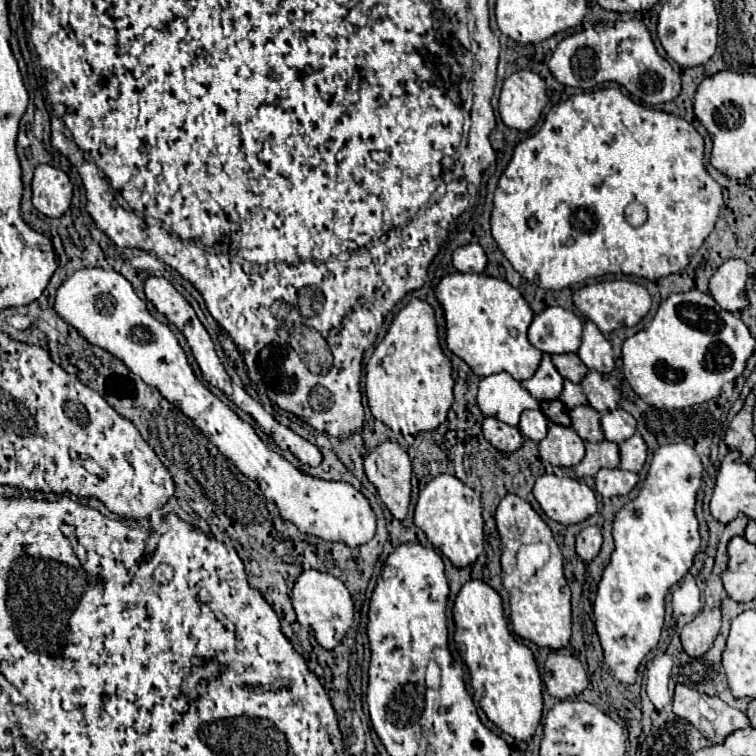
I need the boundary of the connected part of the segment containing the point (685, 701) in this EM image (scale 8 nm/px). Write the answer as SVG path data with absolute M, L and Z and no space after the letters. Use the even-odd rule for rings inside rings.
M675 685L673 713L693 723L713 743L723 743L733 731L749 727L749 717L743 711L685 685Z

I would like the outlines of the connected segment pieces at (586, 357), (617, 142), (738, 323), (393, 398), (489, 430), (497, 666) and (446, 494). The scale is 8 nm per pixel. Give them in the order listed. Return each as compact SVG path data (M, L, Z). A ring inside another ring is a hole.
M585 321L585 325L583 325L583 343L581 343L577 355L589 369L595 369L599 373L611 373L615 367L613 349L611 349L609 341L591 321Z
M611 87L611 89L591 91L591 93L577 93L577 95L569 97L567 101L555 105L549 111L549 115L545 117L545 123L541 125L541 129L535 135L531 135L531 137L541 137L541 159L527 159L527 139L521 141L515 147L515 153L513 153L505 173L499 179L499 185L497 185L497 191L495 191L495 197L493 197L495 209L491 213L491 233L495 237L497 247L509 259L513 269L521 277L525 277L529 283L537 283L539 287L545 287L545 289L565 289L569 285L581 283L581 281L591 279L591 277L619 275L619 273L655 281L655 279L667 277L671 273L685 271L687 265L689 265L689 259L699 251L699 247L703 245L707 235L713 231L713 225L715 225L715 221L719 217L719 209L723 205L723 191L721 191L721 185L705 169L703 137L685 119L669 115L665 111L647 109L643 105L637 105L627 95L623 95L619 89ZM629 201L641 201L647 207L649 219L647 219L647 223L643 227L631 227L625 221L625 213L623 211L629 205ZM529 215L535 215L535 219L537 219L537 227L535 229L531 229L527 225Z
M697 289L687 293L673 293L661 303L649 327L641 329L623 343L623 371L633 391L657 409L685 409L705 403L719 395L725 381L735 381L755 351L755 339L739 315L721 309L715 299Z
M413 299L405 305L393 319L387 335L375 347L365 373L365 395L369 401L369 409L375 419L383 421L399 439L409 445L412 439L421 431L437 429L445 419L453 405L453 367L449 357L445 357L439 345L439 329L435 321L435 311L429 303L421 299Z
M487 417L483 421L483 435L495 449L499 449L503 453L513 453L513 451L521 449L521 445L523 445L523 435L517 427L505 425L493 417Z
M467 581L455 599L453 619L455 619L455 647L459 647L459 653L465 665L469 667L473 699L479 701L481 709L497 729L501 729L503 733L511 735L517 741L529 741L543 715L543 685L531 649L523 643L517 643L509 633L509 623L503 615L501 597L497 595L495 589L491 589L483 581Z
M439 475L419 493L415 505L415 525L455 567L467 567L483 553L481 501L475 491L455 475Z

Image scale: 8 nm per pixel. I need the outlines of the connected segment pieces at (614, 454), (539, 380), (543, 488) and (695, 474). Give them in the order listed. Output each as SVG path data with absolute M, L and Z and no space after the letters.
M611 441L601 443L585 443L587 453L585 459L575 467L579 477L593 477L603 467L619 467L619 447Z
M545 353L541 359L539 369L535 371L535 375L529 381L521 383L537 401L549 401L549 399L557 399L561 395L563 389L563 377L559 375L559 371L553 367L551 357Z
M541 475L533 485L533 495L541 505L543 513L565 525L575 525L595 515L597 499L593 491L575 479Z
M685 443L659 447L639 495L615 517L615 551L599 581L593 611L605 663L615 679L625 685L637 681L641 661L655 649L661 637L669 587L687 575L699 551L701 535L695 517L695 501L701 477L703 465L693 447Z

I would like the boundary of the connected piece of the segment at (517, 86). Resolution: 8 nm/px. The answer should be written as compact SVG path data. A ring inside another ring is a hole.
M517 71L505 79L499 97L499 115L509 129L529 131L547 105L545 81L533 71Z

